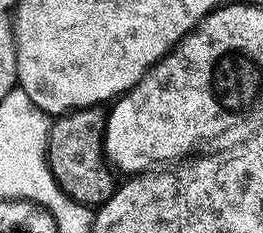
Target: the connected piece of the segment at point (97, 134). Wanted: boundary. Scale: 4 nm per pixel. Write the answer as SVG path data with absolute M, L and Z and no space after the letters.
M98 106L67 112L51 123L48 134L46 161L50 163L54 180L64 190L64 194L91 210L108 202L116 187L115 173L107 161L106 150L102 147L102 139L106 136L106 115Z

